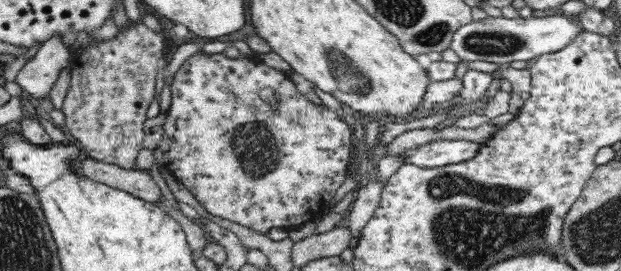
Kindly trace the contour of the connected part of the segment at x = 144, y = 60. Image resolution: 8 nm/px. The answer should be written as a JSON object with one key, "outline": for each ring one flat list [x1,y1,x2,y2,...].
{"outline":[[128,21,110,39,97,40,95,33,89,35,89,39,91,41,87,46,71,52,71,62,67,65,70,69,70,83,61,109,65,124,61,129,80,148,84,157,117,165,127,171,135,170,135,160,144,141,146,114,155,99,159,59,163,59,167,39,163,30,155,31,145,26,142,21]]}

